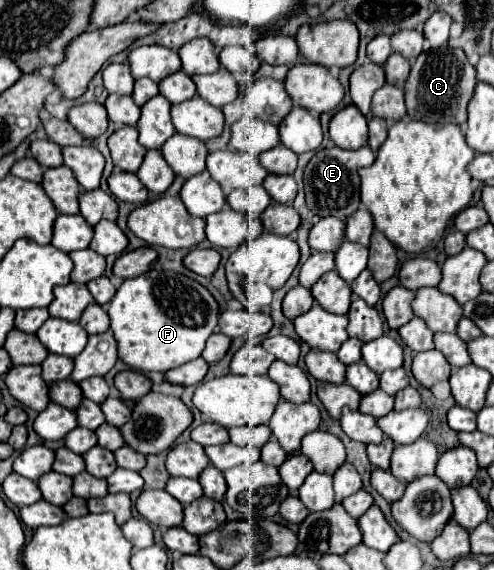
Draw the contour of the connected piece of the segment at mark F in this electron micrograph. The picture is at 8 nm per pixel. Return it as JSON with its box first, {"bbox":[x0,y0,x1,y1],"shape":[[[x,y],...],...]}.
{"bbox":[106,269,220,373],"shape":[[[152,269],[144,275],[124,279],[120,289],[112,297],[112,301],[106,305],[106,311],[112,321],[110,329],[114,331],[114,337],[118,341],[118,357],[128,367],[142,373],[150,373],[150,371],[166,373],[168,369],[198,359],[206,347],[208,337],[214,333],[220,315],[218,303],[206,287],[202,287],[198,281],[186,275],[180,275],[176,271],[164,271],[164,269]]]}

